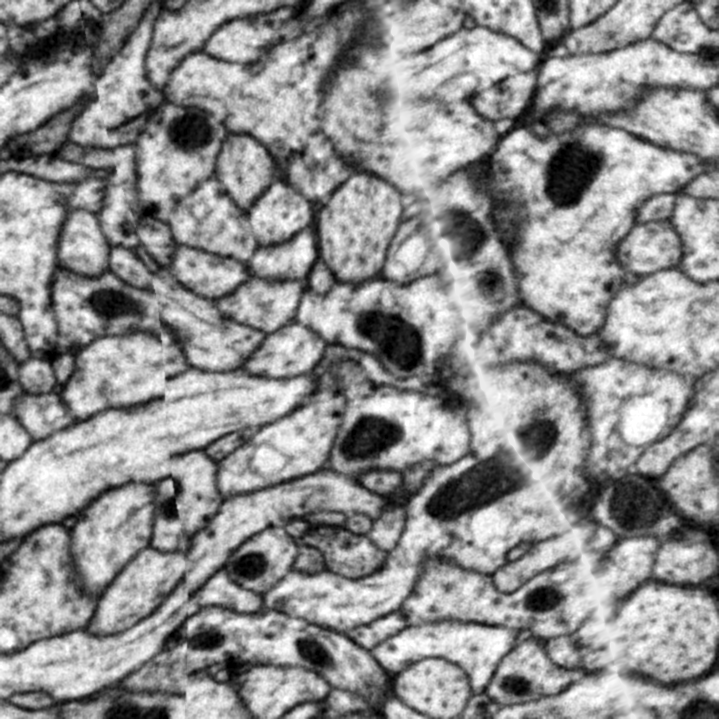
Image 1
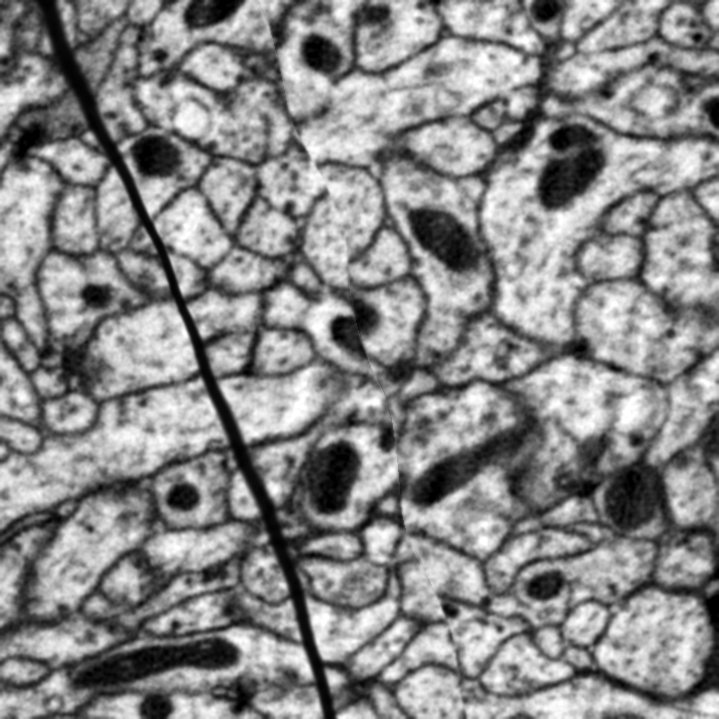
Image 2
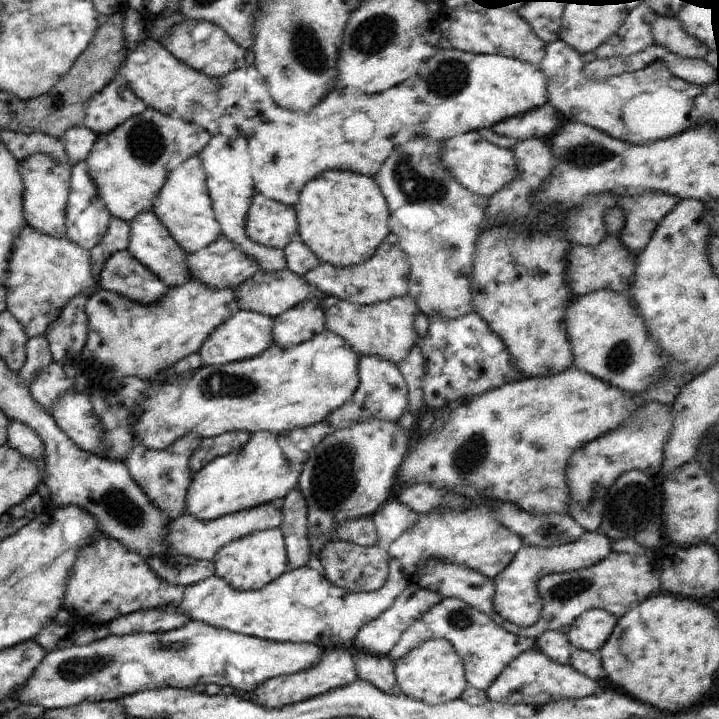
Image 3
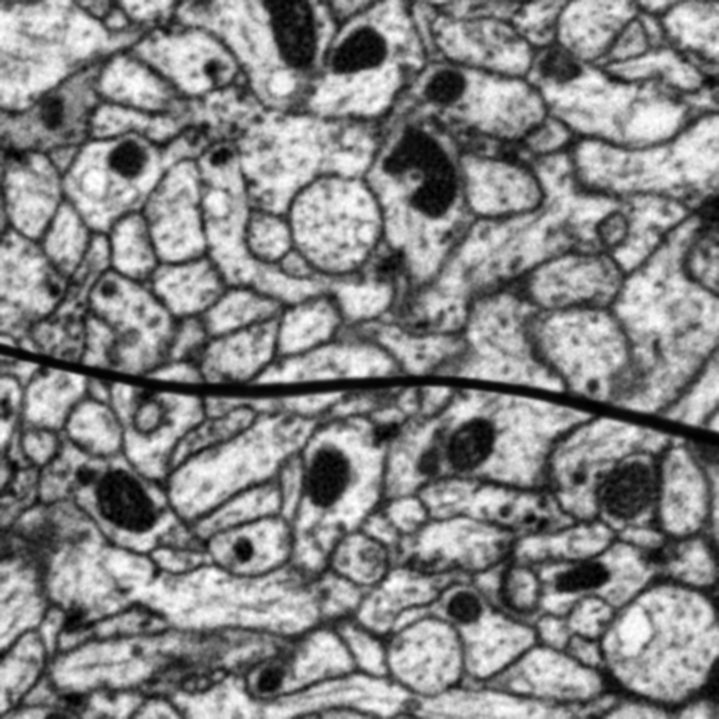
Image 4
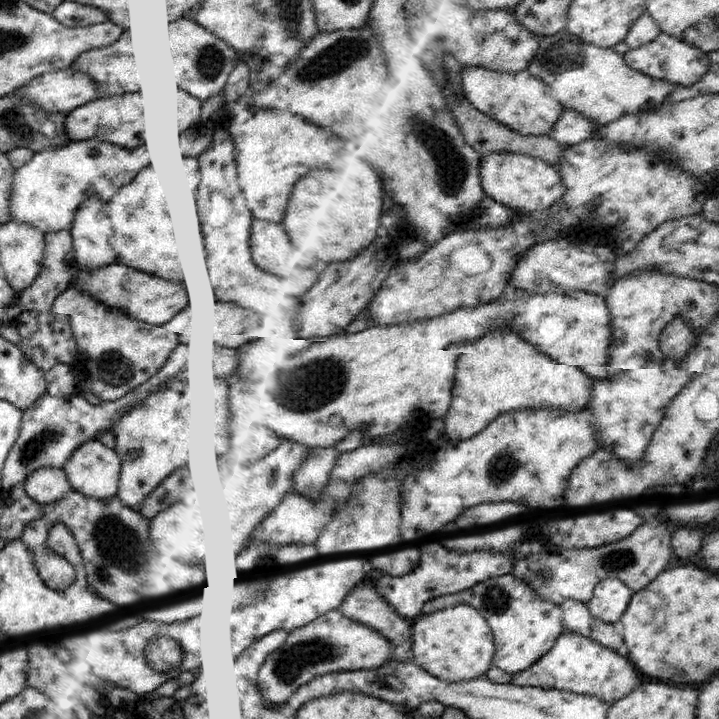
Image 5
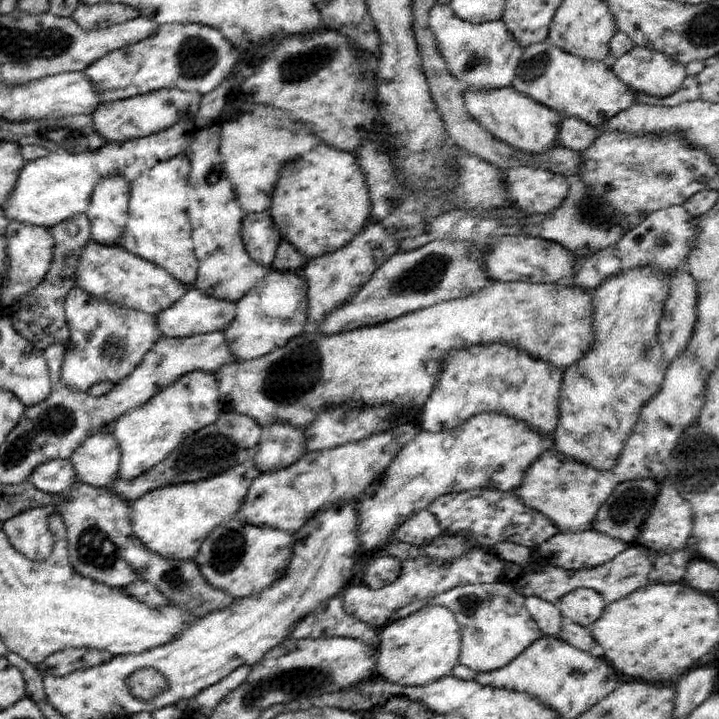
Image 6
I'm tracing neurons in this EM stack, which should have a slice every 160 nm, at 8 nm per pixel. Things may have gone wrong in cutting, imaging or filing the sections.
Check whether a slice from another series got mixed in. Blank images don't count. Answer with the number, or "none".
none

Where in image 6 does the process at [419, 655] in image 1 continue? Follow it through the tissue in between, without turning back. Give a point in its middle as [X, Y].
[496, 628]

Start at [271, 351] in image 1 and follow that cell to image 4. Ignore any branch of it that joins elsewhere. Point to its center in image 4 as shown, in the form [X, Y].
[302, 328]

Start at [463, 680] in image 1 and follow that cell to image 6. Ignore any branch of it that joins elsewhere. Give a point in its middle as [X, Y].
[423, 646]

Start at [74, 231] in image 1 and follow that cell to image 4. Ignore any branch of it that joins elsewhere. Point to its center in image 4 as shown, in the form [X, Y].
[33, 190]

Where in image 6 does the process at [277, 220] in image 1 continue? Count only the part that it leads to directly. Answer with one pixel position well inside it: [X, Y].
[260, 235]

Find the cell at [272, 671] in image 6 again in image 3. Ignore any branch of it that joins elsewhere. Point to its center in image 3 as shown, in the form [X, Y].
[338, 669]

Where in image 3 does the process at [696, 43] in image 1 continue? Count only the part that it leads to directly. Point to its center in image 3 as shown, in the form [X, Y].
[669, 32]

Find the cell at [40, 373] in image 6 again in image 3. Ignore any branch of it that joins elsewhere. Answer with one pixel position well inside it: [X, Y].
[11, 337]

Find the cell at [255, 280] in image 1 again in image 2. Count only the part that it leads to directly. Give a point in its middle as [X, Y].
[167, 342]

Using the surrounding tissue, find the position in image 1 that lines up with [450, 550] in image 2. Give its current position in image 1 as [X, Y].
[459, 566]

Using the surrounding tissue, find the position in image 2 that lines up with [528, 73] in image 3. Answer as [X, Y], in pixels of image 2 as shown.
[520, 61]

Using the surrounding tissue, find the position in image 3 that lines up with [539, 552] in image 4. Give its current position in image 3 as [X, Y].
[538, 562]

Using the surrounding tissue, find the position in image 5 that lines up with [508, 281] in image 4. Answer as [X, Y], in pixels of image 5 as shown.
[519, 265]

